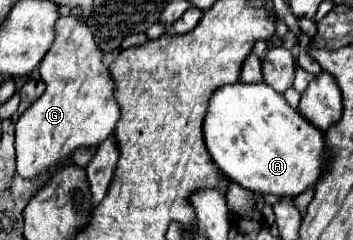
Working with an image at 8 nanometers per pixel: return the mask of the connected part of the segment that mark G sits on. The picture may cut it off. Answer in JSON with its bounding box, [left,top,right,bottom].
[16,16,120,178]

